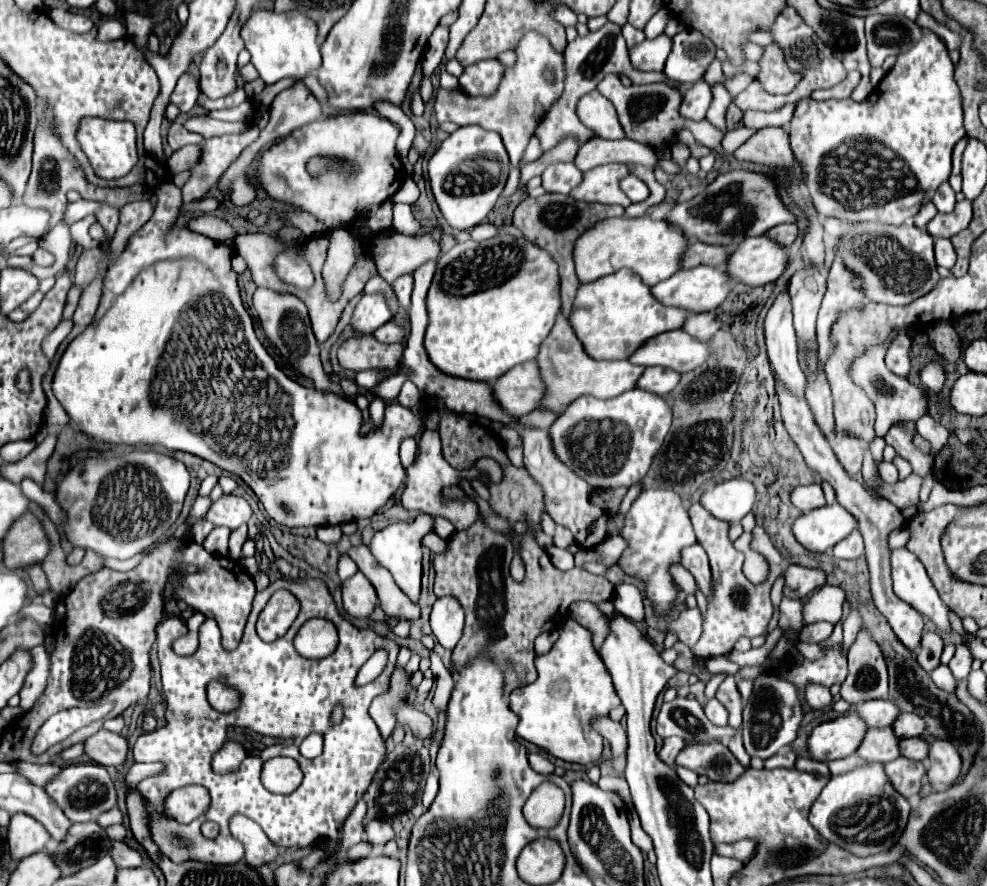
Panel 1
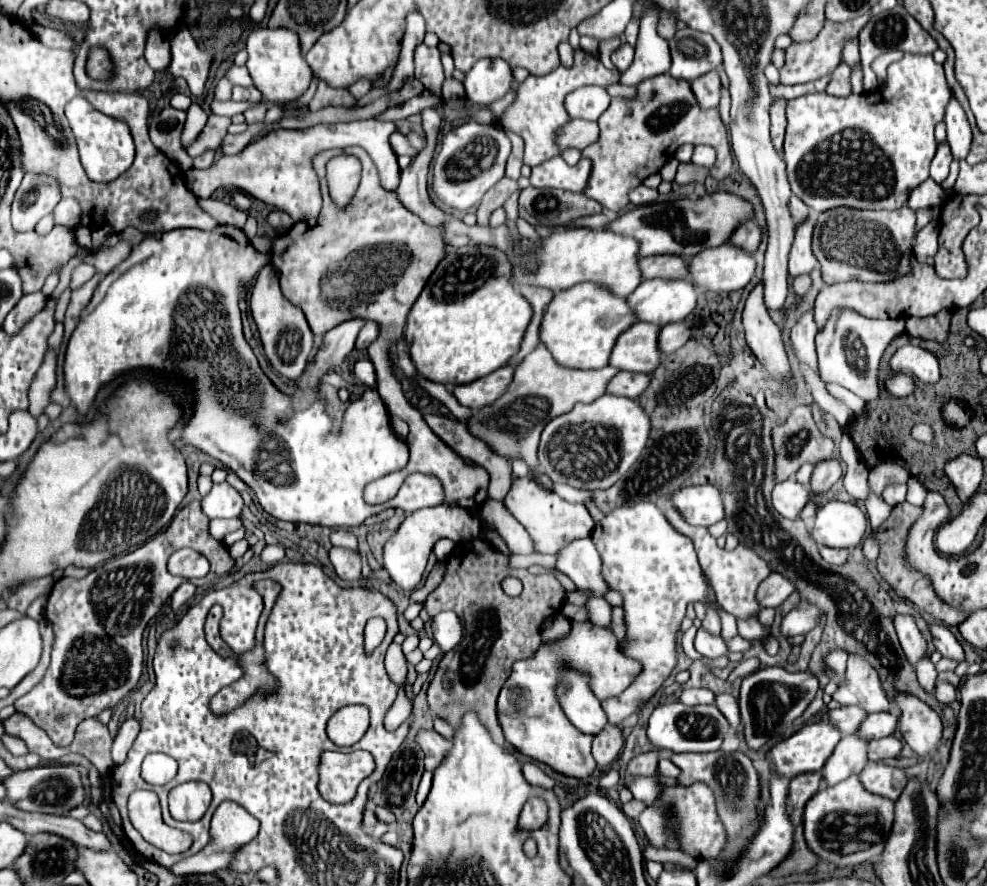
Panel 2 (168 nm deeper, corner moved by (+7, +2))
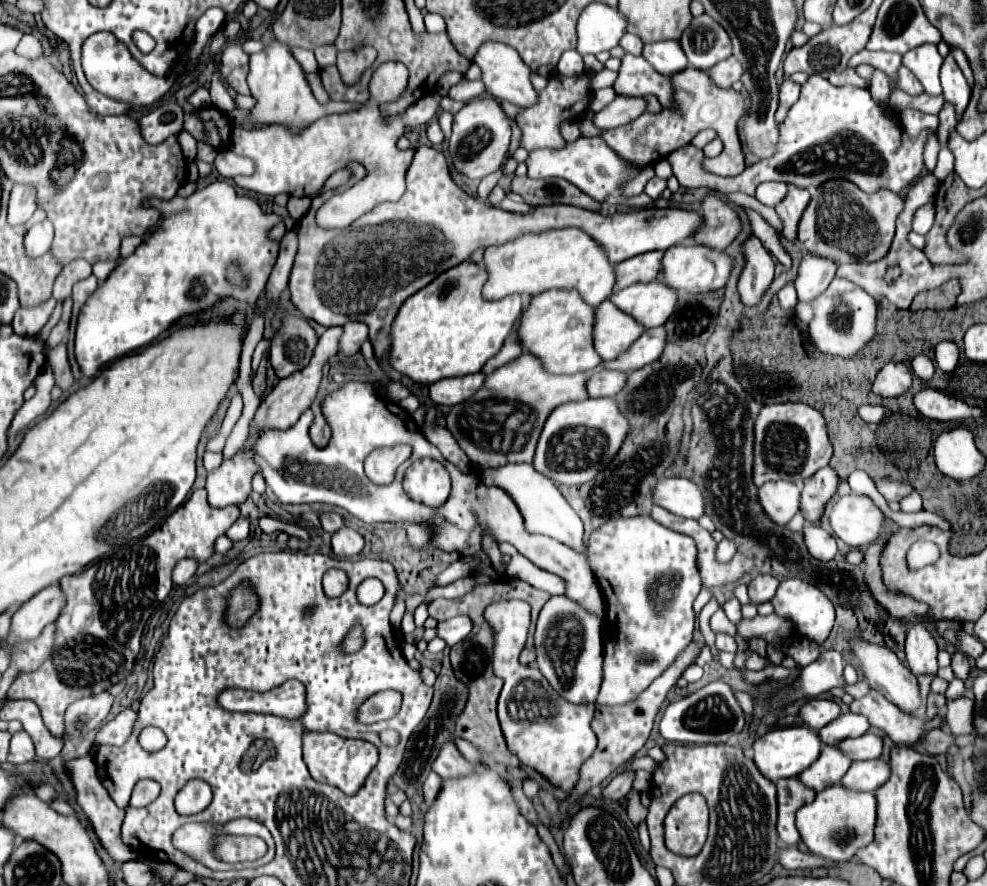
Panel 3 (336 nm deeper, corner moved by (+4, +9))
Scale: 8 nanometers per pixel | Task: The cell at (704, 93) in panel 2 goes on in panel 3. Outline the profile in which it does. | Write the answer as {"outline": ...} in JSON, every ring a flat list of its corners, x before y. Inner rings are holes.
{"outline":[[730,56,730,58,722,60,722,62,718,62,718,64,710,70,712,80,714,80,720,88,730,88,734,82,740,80,742,74,744,74,742,64,740,64,734,56]]}

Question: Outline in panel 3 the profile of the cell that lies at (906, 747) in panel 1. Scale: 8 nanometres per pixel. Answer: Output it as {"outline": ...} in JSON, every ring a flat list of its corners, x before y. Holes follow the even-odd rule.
{"outline":[[868,732,860,738,848,738,848,740,840,742,840,748,844,748,844,752,848,752,848,756,852,756,852,760,872,760,872,758,880,756,882,740]]}

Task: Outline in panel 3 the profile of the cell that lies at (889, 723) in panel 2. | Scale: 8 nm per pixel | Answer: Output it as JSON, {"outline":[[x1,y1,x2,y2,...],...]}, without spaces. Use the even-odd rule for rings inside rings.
{"outline":[[840,714,836,720,832,720,832,724,828,724,828,728,820,728,818,736,820,740,824,740,824,744,840,744,846,738,856,738,862,736,870,730,870,724,864,716,860,714]]}

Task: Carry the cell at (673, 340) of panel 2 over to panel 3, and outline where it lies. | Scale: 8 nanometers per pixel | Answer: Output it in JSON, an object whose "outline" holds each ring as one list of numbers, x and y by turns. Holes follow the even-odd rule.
{"outline":[[664,326,650,328,650,330,642,332,640,340,636,340,636,344,632,344,632,348,628,348,628,352,624,352,624,356,620,356,620,360,610,360,610,362,602,362,602,364,604,364,604,368,632,372,632,370,638,370,638,368,654,362,656,356,662,354,664,344,666,344]]}

